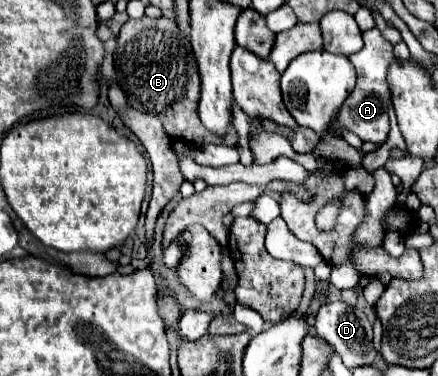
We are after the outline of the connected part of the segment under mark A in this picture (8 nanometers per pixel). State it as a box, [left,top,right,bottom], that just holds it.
[338,26,394,144]

